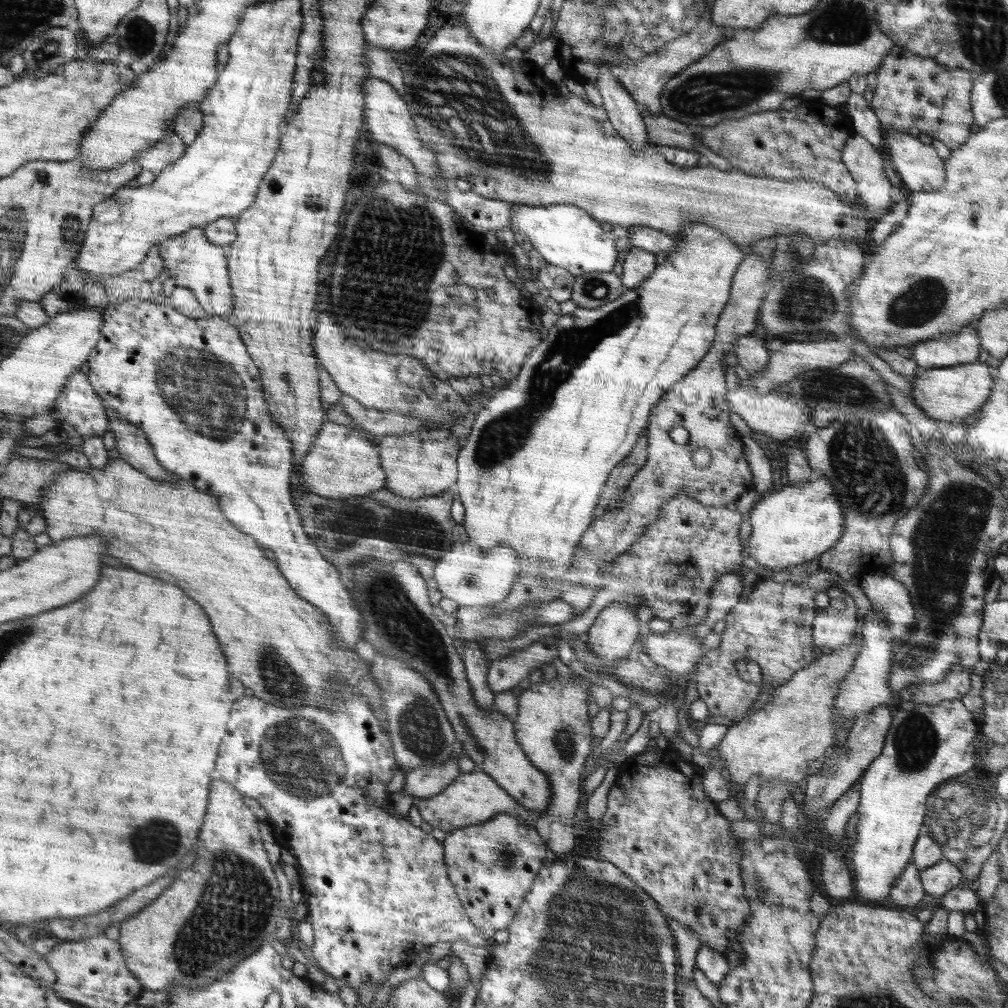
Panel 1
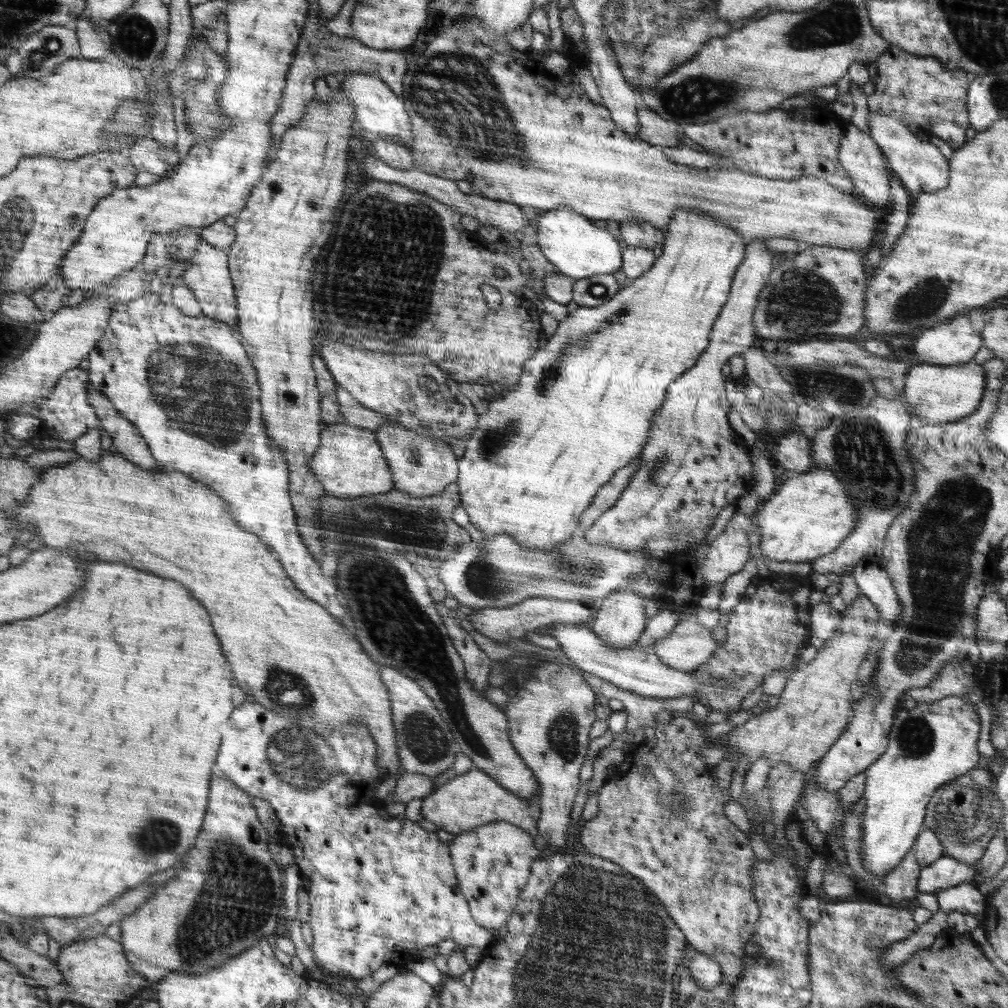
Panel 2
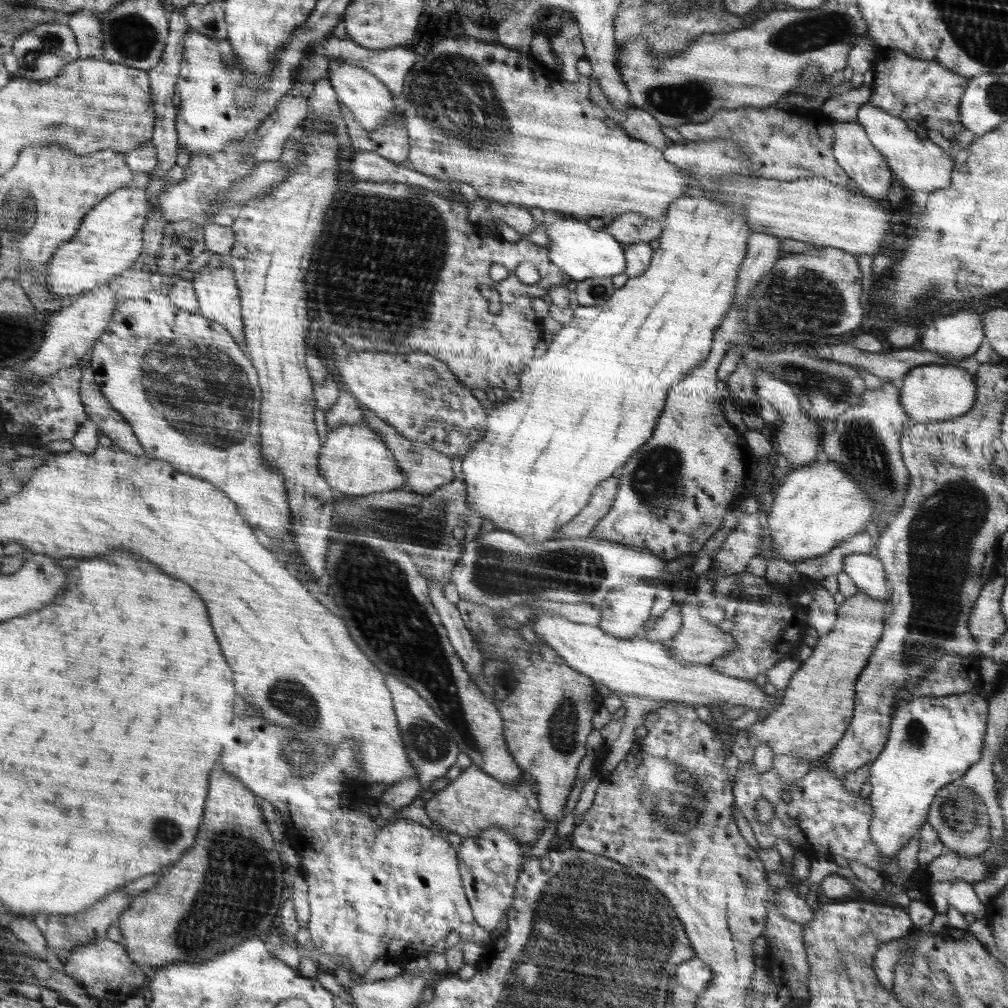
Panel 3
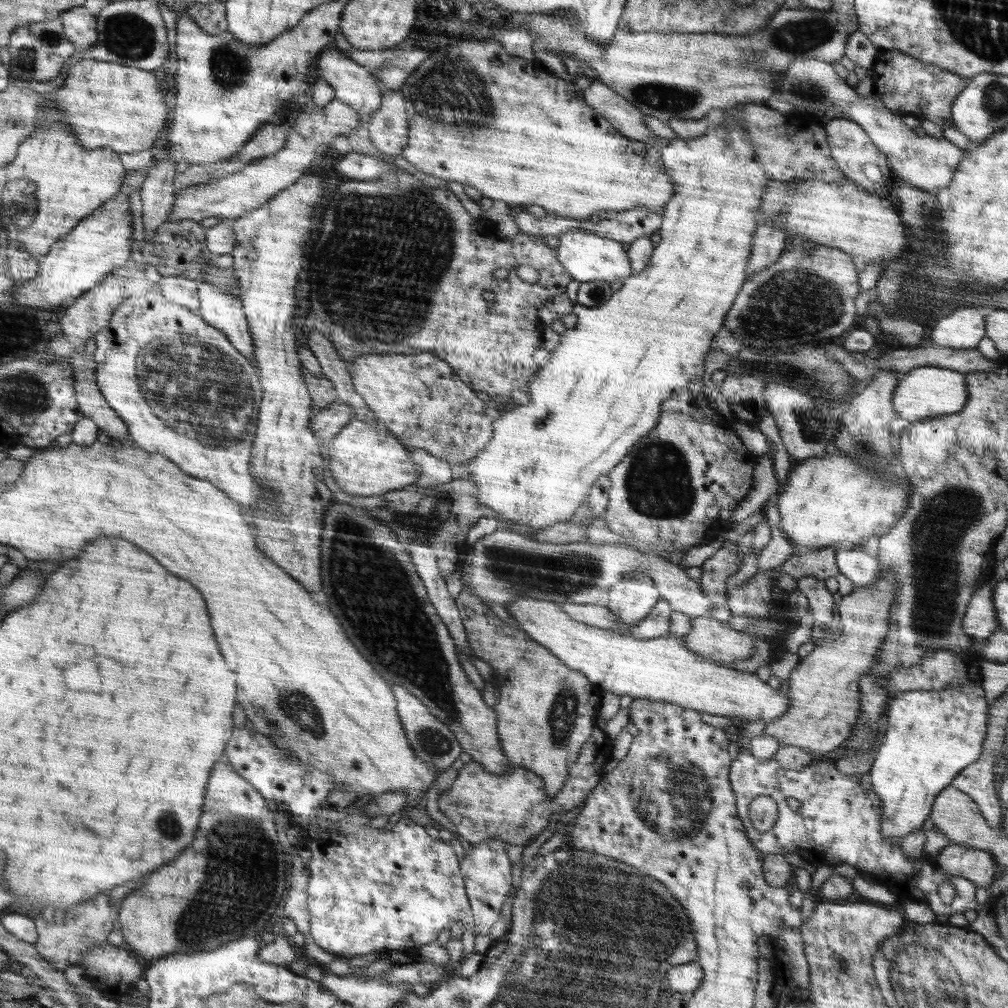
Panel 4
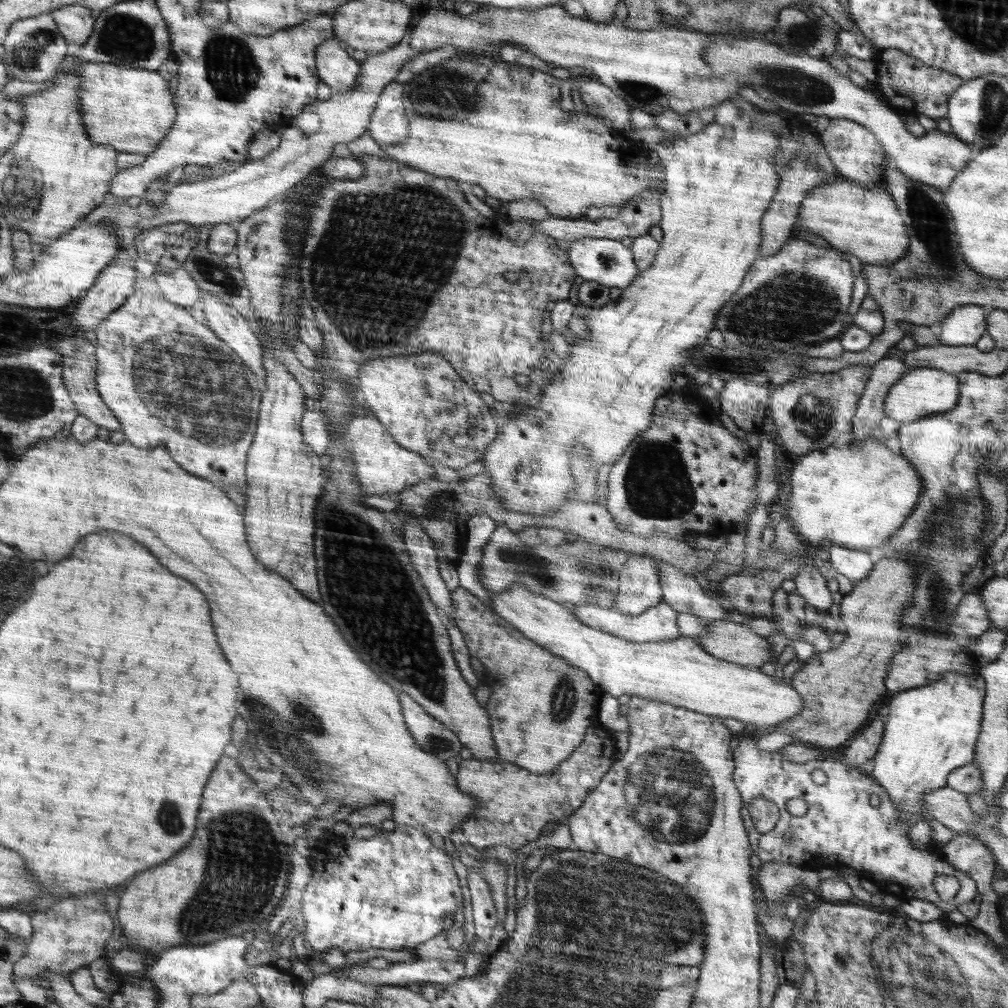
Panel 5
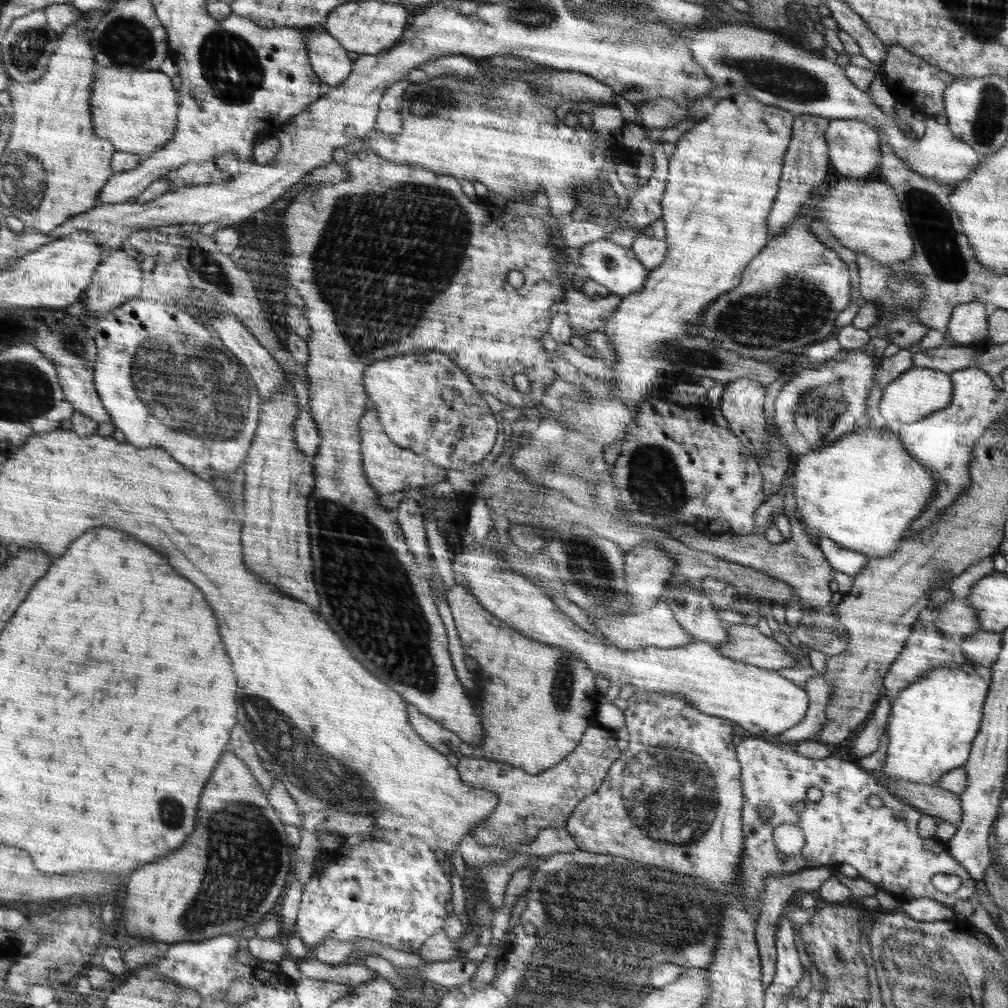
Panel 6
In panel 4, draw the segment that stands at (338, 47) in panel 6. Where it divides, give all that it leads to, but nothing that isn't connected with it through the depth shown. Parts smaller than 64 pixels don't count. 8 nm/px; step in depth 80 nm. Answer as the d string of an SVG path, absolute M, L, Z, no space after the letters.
M324 47L319 55L320 78L323 79L334 90L336 99L348 106L352 106L359 119L367 124L370 116L380 110L383 103L384 86L372 73L368 72L364 65L352 60L344 51L336 47Z

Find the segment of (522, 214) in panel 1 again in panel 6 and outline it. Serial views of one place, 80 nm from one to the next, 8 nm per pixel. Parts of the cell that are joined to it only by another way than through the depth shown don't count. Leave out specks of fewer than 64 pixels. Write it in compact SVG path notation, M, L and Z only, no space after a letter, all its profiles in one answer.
M600 239L580 249L580 264L582 264L581 274L584 278L590 278L608 288L608 290L618 296L632 295L633 292L643 290L647 282L650 270L637 259L631 247L620 246L609 240Z

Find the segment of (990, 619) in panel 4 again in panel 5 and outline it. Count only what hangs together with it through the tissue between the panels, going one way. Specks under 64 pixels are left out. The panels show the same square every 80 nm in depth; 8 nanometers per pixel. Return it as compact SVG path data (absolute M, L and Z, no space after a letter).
M978 592L964 595L960 608L956 608L955 614L949 632L960 634L962 642L966 638L974 639L974 636L982 636L993 629L992 623L988 619L988 609Z

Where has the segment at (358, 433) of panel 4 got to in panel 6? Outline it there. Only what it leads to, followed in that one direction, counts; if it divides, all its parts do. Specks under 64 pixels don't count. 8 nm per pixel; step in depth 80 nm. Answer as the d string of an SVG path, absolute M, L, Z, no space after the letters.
M367 409L360 420L359 432L365 475L368 476L369 483L379 496L404 490L411 492L414 488L420 489L429 484L438 484L447 480L447 474L449 474L447 469L431 464L427 457L412 452L410 448L396 444L384 432L376 409Z

